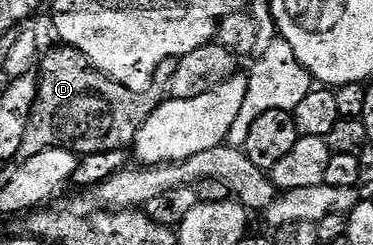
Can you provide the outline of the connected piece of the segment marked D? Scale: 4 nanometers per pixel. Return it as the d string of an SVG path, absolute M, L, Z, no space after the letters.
M58 46L42 57L37 68L39 93L21 142L19 156L23 160L41 154L47 148L68 148L80 157L96 155L99 152L130 149L135 135L149 118L153 109L158 108L161 96L155 90L134 92L113 82L99 72L81 54L81 50Z

